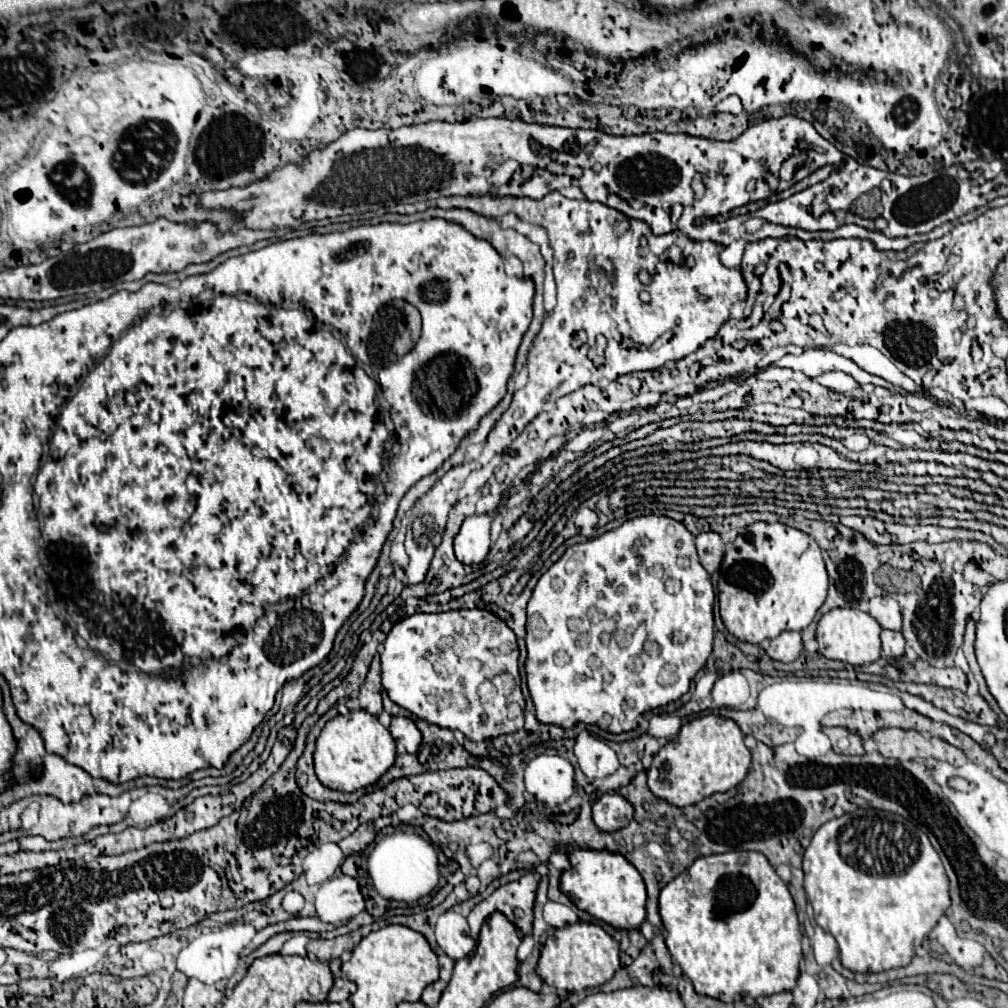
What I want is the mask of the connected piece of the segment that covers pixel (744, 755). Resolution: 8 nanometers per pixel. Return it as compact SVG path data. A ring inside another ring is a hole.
M709 713L685 723L679 737L681 741L673 739L663 745L647 769L647 785L659 799L665 799L675 807L687 807L713 793L739 785L747 775L751 753L745 747L743 733L735 721Z

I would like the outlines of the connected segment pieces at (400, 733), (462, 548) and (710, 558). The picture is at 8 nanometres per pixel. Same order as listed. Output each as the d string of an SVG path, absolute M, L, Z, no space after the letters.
M393 717L391 725L389 725L389 731L391 731L393 739L397 741L397 745L403 747L401 751L417 753L417 749L421 745L421 733L419 733L419 729L415 727L415 723L411 719L407 719L407 717Z
M483 513L483 515L471 515L463 521L459 533L455 535L455 555L461 563L473 565L481 563L491 547L491 535L489 535L489 525L491 525L493 513Z
M715 531L701 533L701 535L697 535L695 545L697 545L701 565L705 567L707 573L713 573L723 559L723 539L721 539L721 535L715 533Z

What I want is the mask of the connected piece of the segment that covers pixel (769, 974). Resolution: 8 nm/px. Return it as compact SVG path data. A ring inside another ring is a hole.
M729 851L695 859L689 869L661 889L659 913L667 931L665 943L697 993L729 1003L755 1001L761 995L775 995L795 987L801 961L801 931L795 903L763 853Z

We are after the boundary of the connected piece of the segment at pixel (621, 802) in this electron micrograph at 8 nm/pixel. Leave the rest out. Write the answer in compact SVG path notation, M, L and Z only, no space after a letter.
M607 791L593 803L593 821L601 831L619 831L633 819L633 805L617 791Z

